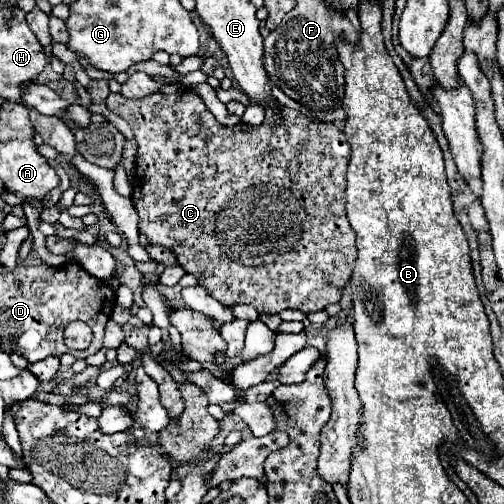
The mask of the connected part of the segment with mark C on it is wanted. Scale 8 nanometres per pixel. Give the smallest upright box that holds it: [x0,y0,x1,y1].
[105,90,357,314]

